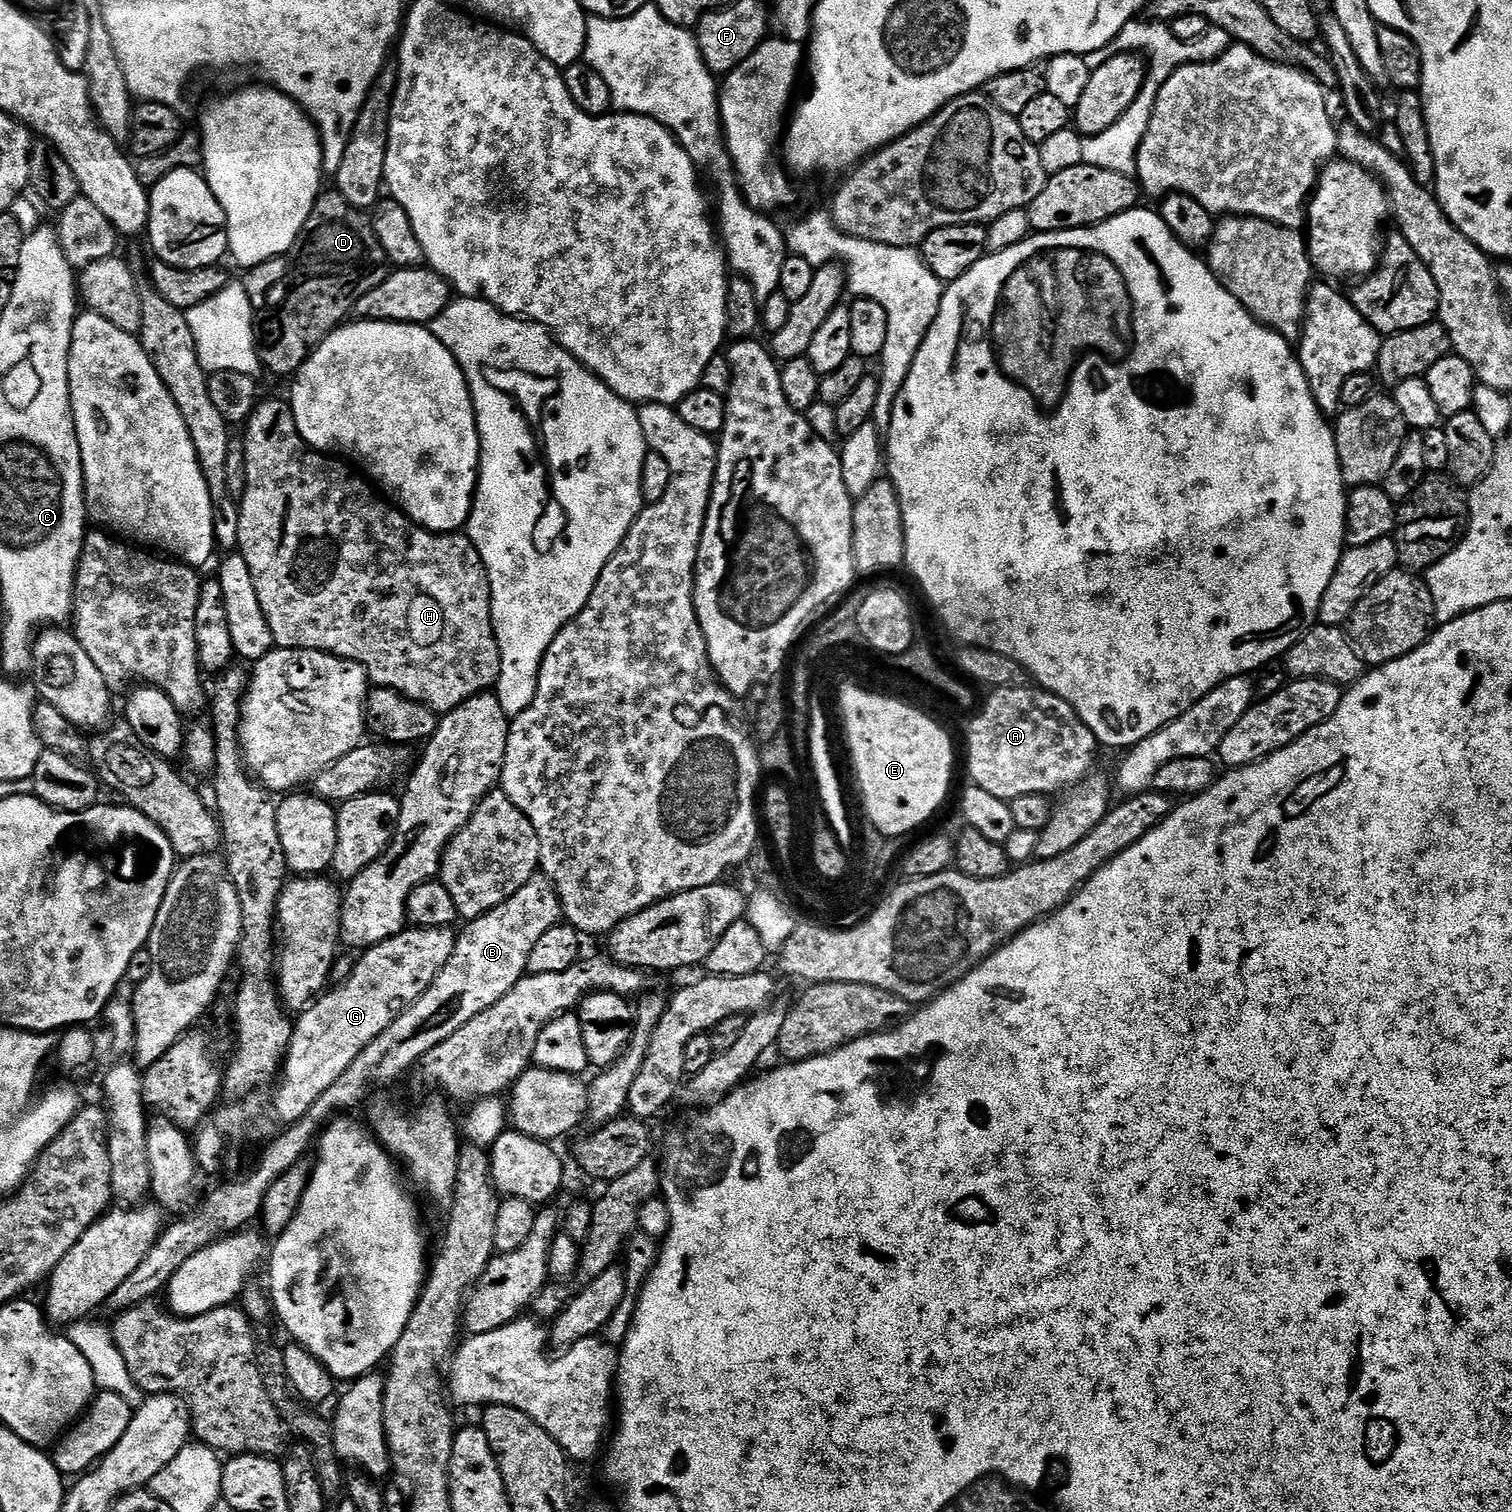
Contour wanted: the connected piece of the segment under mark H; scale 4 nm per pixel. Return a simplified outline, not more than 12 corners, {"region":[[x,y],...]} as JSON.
{"region":[[248,419],[238,552],[276,647],[437,714],[495,689],[480,551]]}

